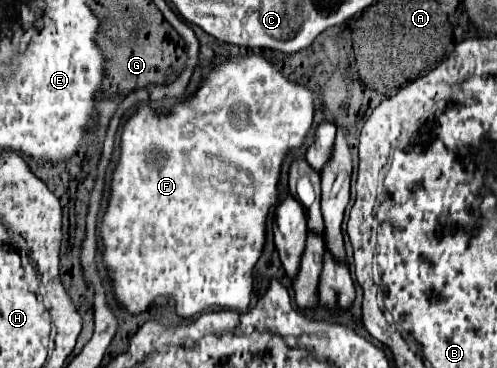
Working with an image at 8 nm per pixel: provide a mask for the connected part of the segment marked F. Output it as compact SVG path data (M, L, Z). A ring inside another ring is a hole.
M260 55L228 59L222 65L214 67L208 79L204 81L204 85L196 91L192 99L186 101L185 98L177 101L167 112L150 109L148 105L140 105L140 109L124 125L122 141L120 141L120 151L122 151L120 163L112 175L110 205L104 215L104 221L99 226L100 237L104 241L104 263L112 275L111 292L114 298L118 299L130 313L146 311L146 307L150 307L160 297L174 301L176 313L180 317L192 317L208 309L246 311L250 305L250 295L252 295L252 269L258 257L262 255L262 247L264 247L266 215L278 197L278 175L280 175L280 165L284 161L284 153L292 147L302 145L304 137L310 131L312 117L314 117L312 91L288 81L278 69L274 69L274 65L268 59Z

